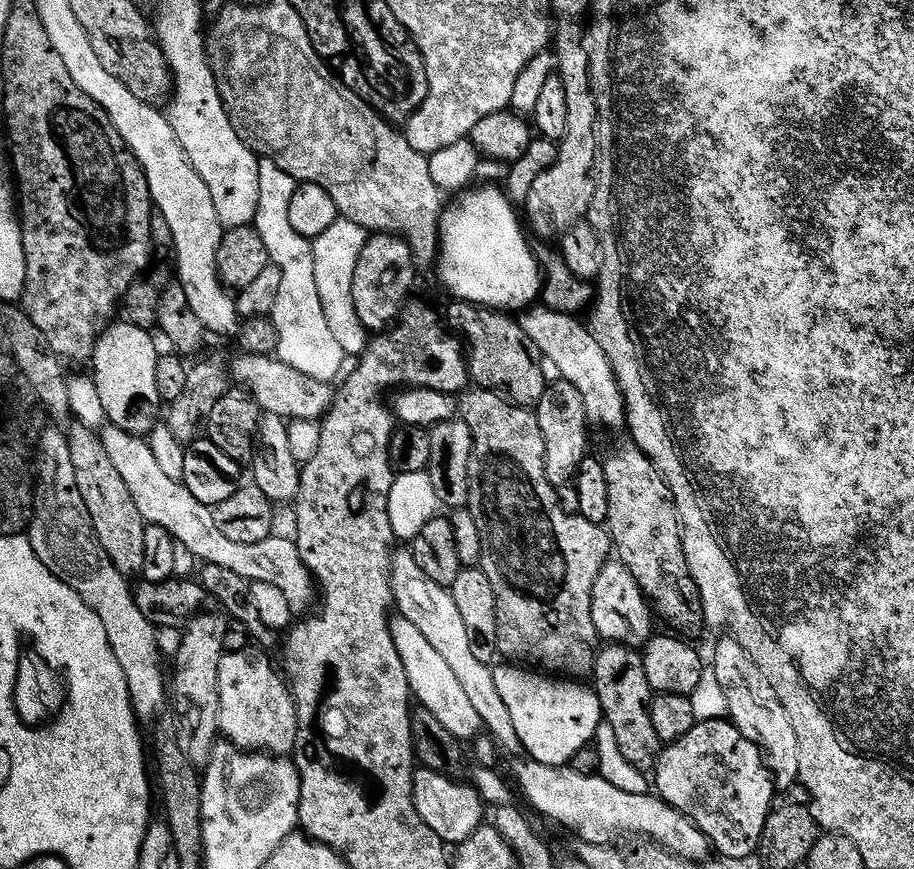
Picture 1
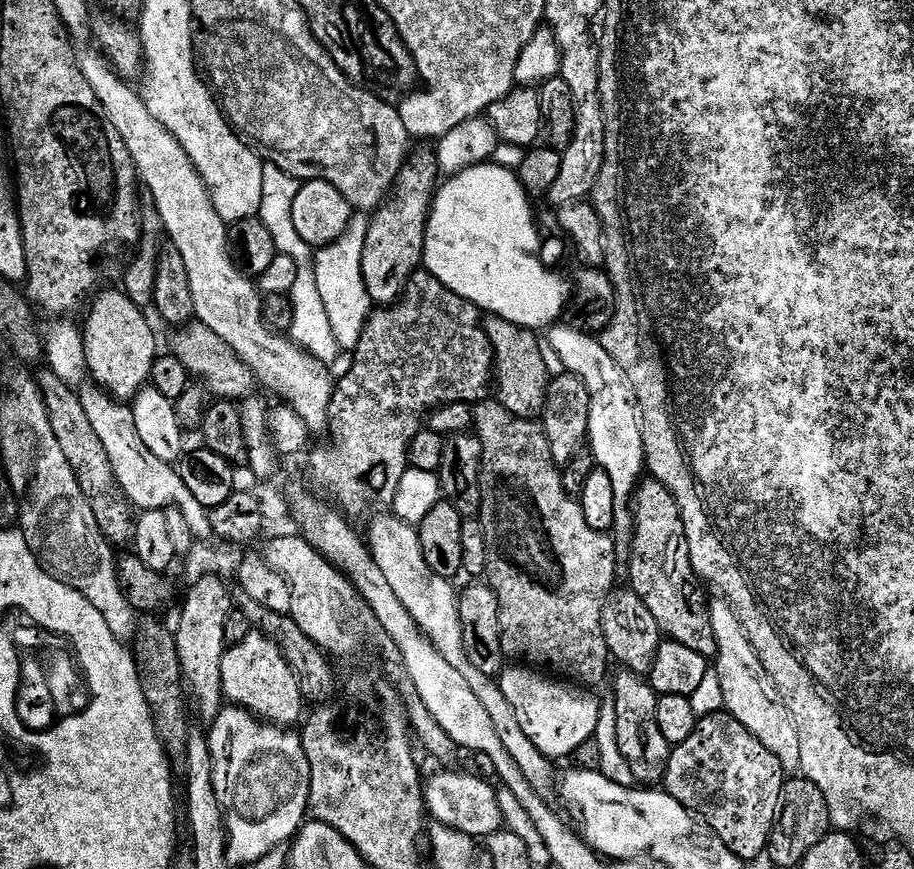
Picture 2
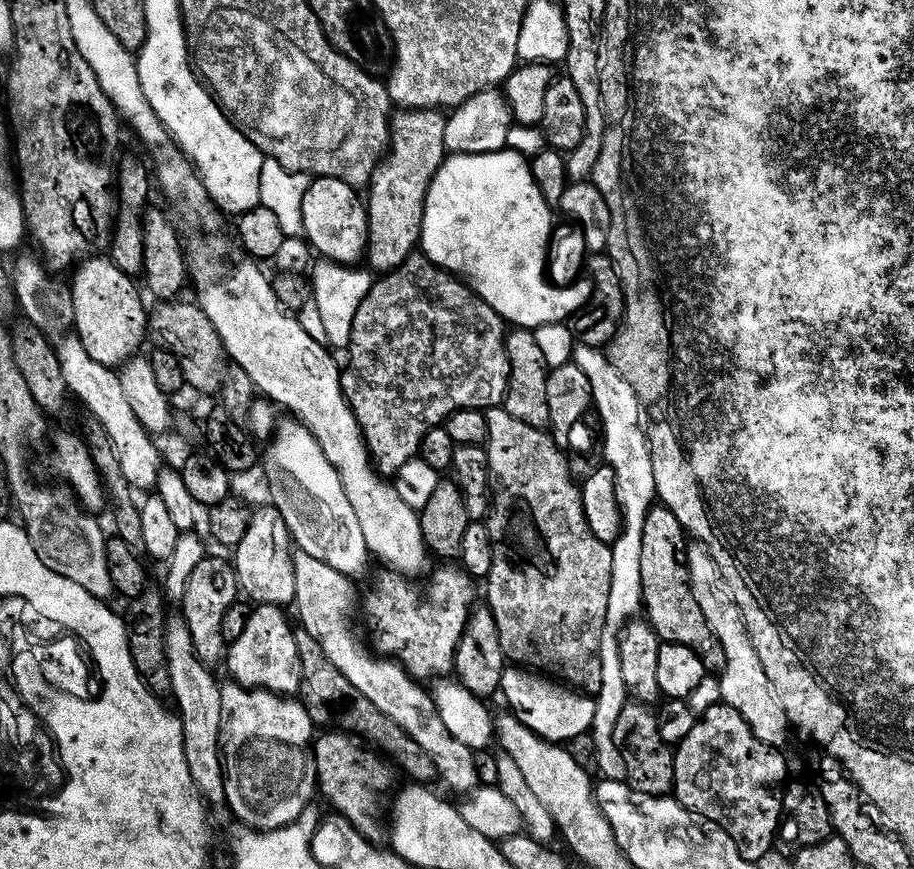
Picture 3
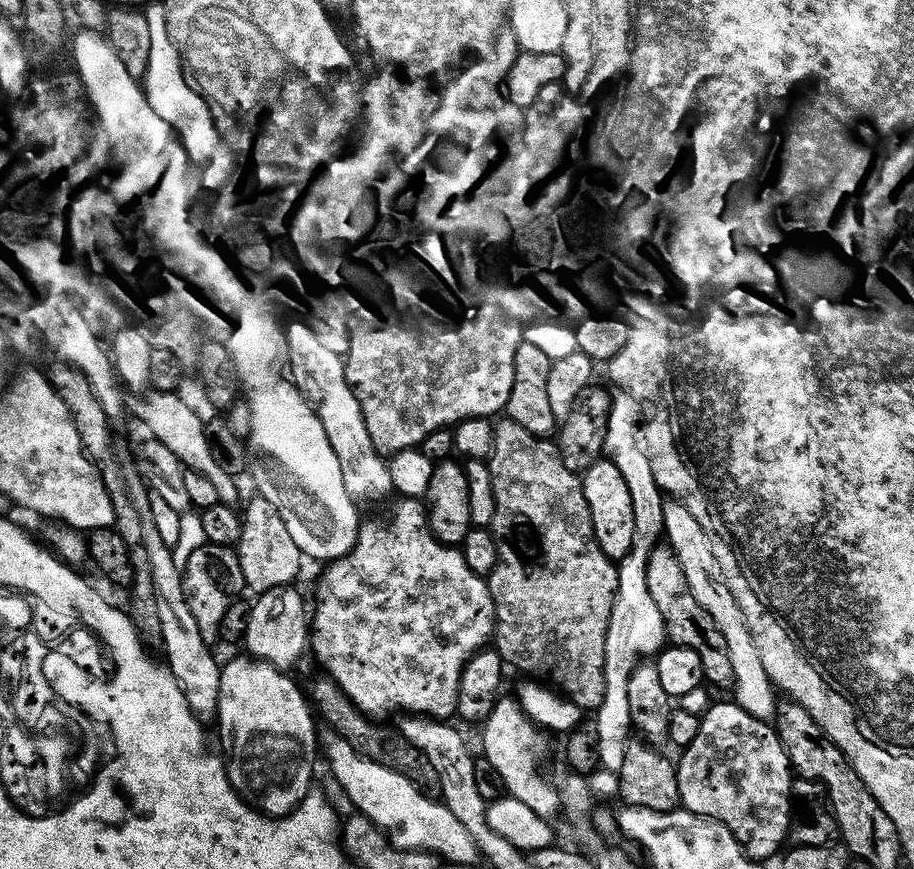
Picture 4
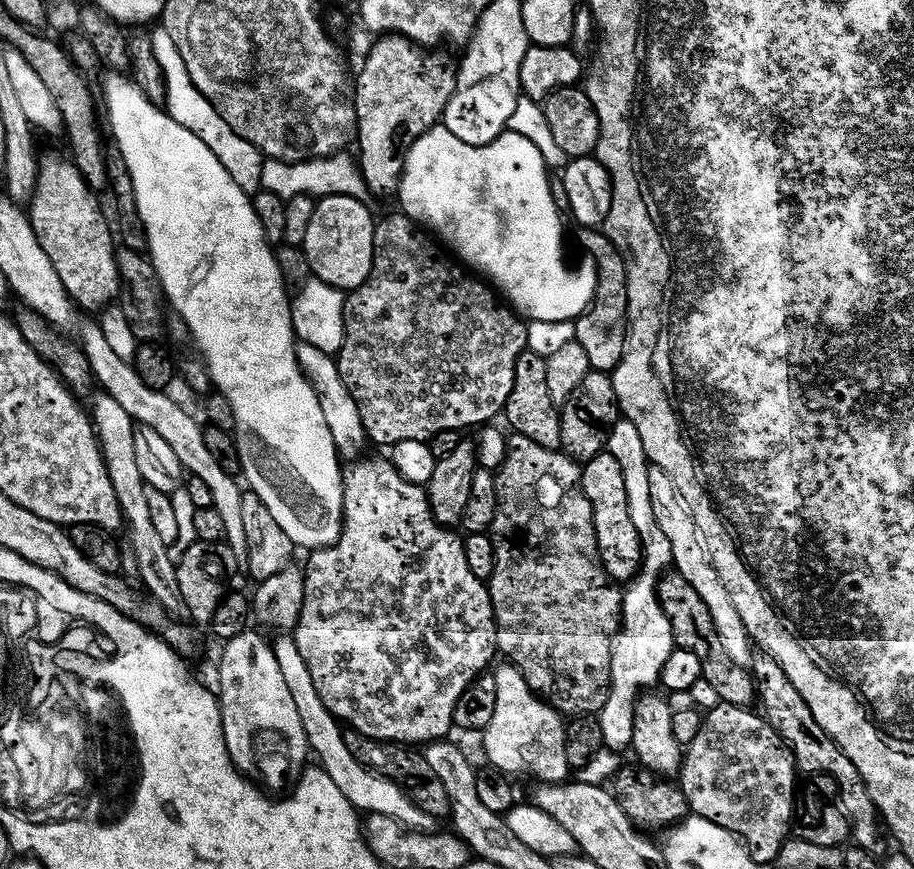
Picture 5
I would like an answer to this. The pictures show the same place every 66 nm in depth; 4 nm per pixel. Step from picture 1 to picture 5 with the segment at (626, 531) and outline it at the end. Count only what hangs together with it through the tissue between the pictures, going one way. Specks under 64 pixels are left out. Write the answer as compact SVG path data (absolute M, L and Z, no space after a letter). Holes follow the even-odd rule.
M675 570L664 575L658 580L658 595L662 610L672 627L675 647L690 650L690 654L697 654L698 660L702 663L701 679L718 696L716 698L721 703L751 707L756 698L751 673L745 667L736 664L728 654L718 630L715 629L714 619L711 618L706 603L699 597L698 590L690 586L690 582L686 582L686 578L682 578L682 574ZM668 574L669 576L664 576Z

